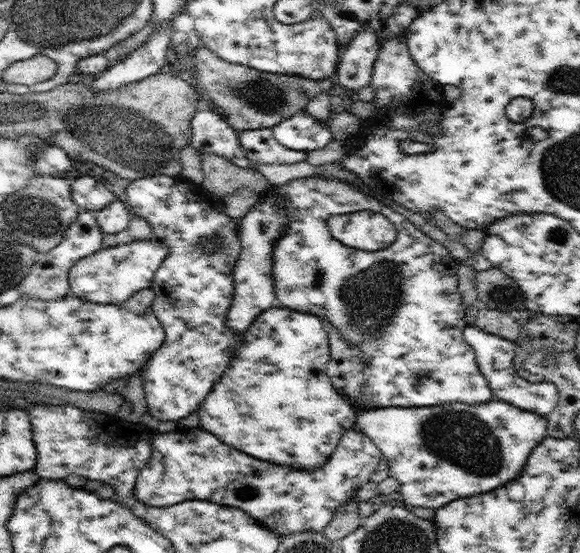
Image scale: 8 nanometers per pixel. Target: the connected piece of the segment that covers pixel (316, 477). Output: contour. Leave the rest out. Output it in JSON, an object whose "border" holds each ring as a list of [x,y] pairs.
{"border":[[[357,424],[342,434],[329,461],[307,470],[262,462],[222,442],[202,427],[180,426],[178,430],[156,433],[151,440],[150,458],[139,470],[134,494],[150,506],[180,504],[185,500],[208,500],[236,507],[281,536],[322,531],[338,507],[352,500],[357,490],[370,482],[383,456]]]}

